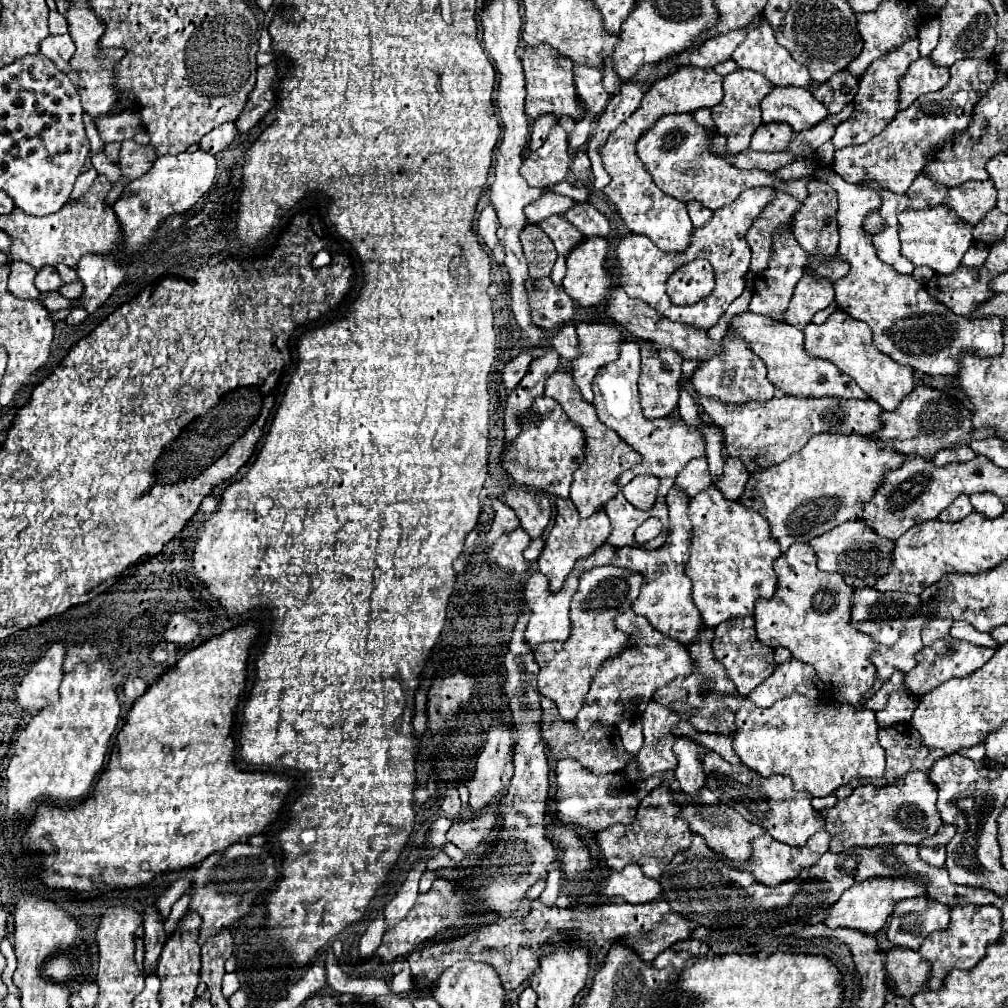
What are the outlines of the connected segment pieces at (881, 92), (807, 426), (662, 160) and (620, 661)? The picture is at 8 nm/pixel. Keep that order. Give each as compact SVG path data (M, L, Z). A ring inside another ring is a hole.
M909 40L903 46L899 46L899 50L895 50L893 54L889 54L885 58L879 58L877 62L873 62L873 66L869 66L869 70L865 70L865 76L861 76L861 80L859 80L859 92L855 96L857 114L853 114L853 118L847 118L845 122L841 122L837 126L835 136L833 136L835 150L853 146L853 144L865 144L893 120L893 116L899 112L899 106L897 106L899 86L897 84L899 84L901 76L907 72L907 68L911 66L911 62L915 62L919 58L917 48L919 48L919 40Z
M781 396L771 398L765 404L743 404L743 406L725 406L721 402L699 398L703 410L711 418L713 424L723 426L725 442L729 456L739 458L745 468L753 474L755 468L777 466L805 442L821 432L829 434L861 434L875 436L881 432L881 414L883 408L873 400L853 400L853 398L797 398L797 396Z
M669 114L665 118L659 118L637 142L637 156L645 164L647 172L651 174L653 182L669 196L689 202L697 200L709 210L719 210L727 204L731 204L743 190L755 188L755 186L775 186L787 194L791 194L795 200L805 202L809 192L807 186L811 182L811 176L805 178L793 178L793 180L781 180L779 176L765 172L765 170L741 170L735 168L731 162L725 162L719 154L711 150L713 144L713 132L699 126L691 114Z
M633 610L619 614L619 618L615 618L615 624L629 636L629 646L619 656L609 658L595 674L585 696L585 706L575 720L575 726L583 732L589 730L597 720L601 724L619 724L625 718L639 718L657 688L665 686L677 676L689 676L695 670L695 662L685 646L673 642L671 638L665 638L659 630L653 630L653 626L649 626L645 618L633 614Z

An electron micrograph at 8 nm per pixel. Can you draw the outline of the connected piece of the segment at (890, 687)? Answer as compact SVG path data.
M793 544L775 560L775 572L779 576L777 592L771 600L761 600L755 610L755 630L759 642L771 648L785 646L791 650L793 658L811 664L823 680L827 696L837 702L851 706L863 704L865 708L879 712L887 706L891 692L905 690L905 674L893 672L893 676L885 680L871 698L861 702L877 680L871 654L879 650L879 642L871 634L863 634L853 626L853 588L843 582L841 574L821 572L817 568L817 554L809 544Z

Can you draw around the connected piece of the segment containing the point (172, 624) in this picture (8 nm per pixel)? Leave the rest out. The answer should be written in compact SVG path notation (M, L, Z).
M177 612L171 616L163 638L177 646L185 646L185 644L191 644L199 636L199 630L201 630L199 622L189 618L185 612Z

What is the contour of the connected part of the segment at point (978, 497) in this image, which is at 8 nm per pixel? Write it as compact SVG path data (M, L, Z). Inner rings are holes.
M989 492L973 494L973 496L971 496L971 502L973 502L973 508L975 508L977 512L981 512L983 516L987 516L987 518L997 518L997 516L1001 516L1001 514L1005 512L1003 502L1001 502L997 496L989 494Z

